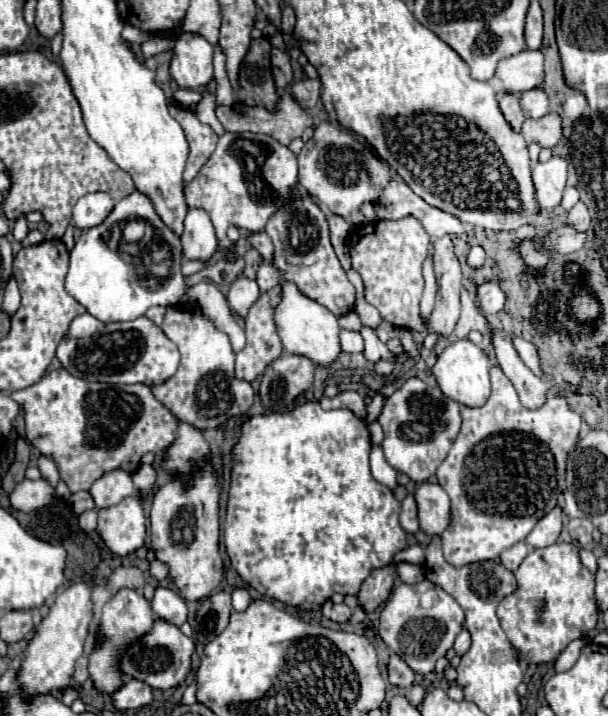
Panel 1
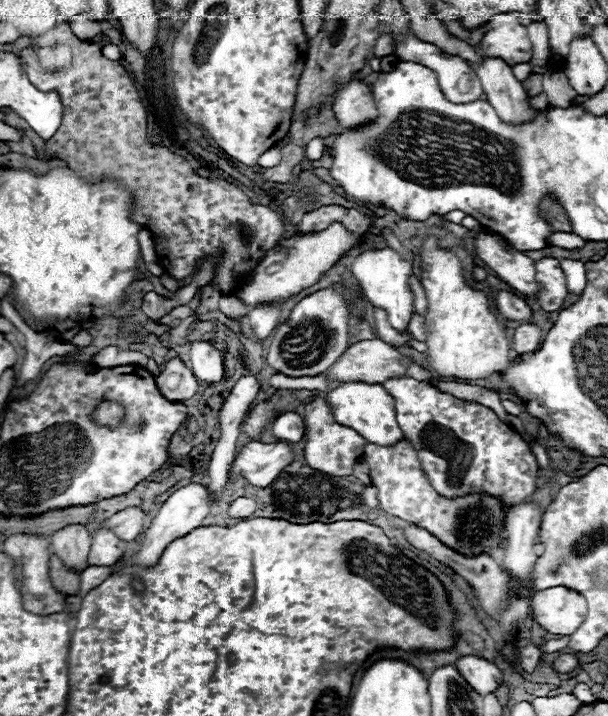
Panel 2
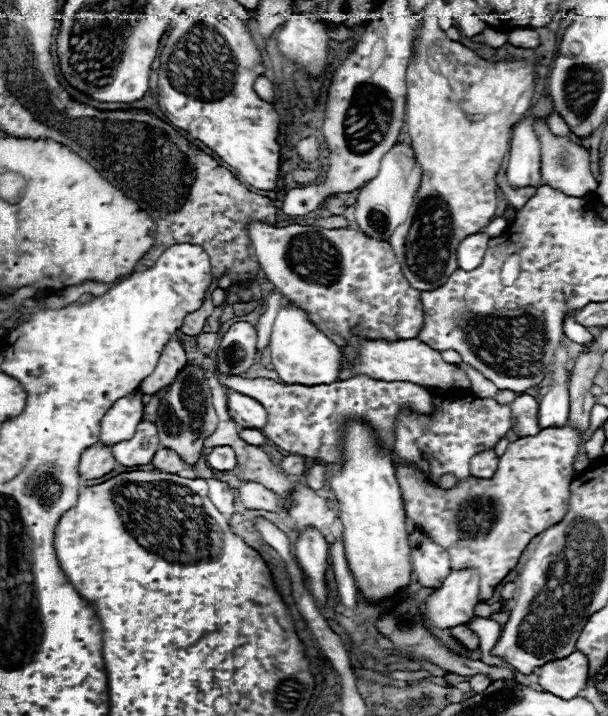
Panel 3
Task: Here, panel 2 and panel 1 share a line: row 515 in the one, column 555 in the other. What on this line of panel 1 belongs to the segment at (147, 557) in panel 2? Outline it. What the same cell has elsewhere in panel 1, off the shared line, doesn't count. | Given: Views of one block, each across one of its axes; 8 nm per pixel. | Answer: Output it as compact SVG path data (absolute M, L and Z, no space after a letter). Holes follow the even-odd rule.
M552 156L548 162L538 162L532 166L534 194L540 212L552 212L560 200L566 186L566 160Z

